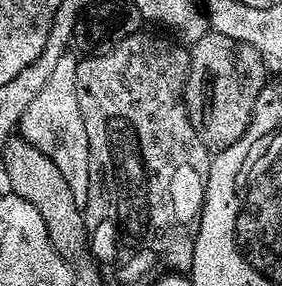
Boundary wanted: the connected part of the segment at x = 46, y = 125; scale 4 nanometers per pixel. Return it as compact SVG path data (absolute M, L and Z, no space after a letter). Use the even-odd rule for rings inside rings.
M73 53L60 56L44 88L40 88L32 104L24 108L24 116L18 121L17 129L20 137L28 140L32 148L40 148L40 152L60 168L60 176L68 180L68 188L72 188L76 204L84 208L88 204L88 132L84 132L84 116L80 116L80 100L76 100L77 67L78 58Z

